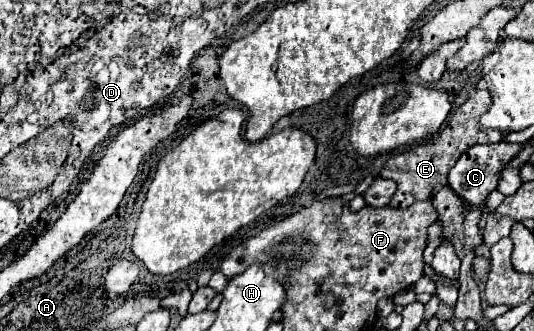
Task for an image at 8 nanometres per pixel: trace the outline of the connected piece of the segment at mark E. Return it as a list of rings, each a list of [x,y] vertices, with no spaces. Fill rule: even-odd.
[[[478,91],[472,93],[462,107],[450,117],[450,121],[438,131],[436,137],[432,137],[430,141],[402,151],[402,153],[394,153],[382,167],[380,177],[384,179],[392,179],[396,181],[396,193],[392,195],[388,207],[398,207],[398,209],[406,209],[410,207],[414,201],[426,201],[432,199],[444,185],[446,185],[446,177],[448,177],[448,169],[452,169],[452,165],[458,161],[460,153],[464,153],[464,149],[468,149],[468,145],[476,145],[476,143],[498,143],[500,139],[506,137],[504,131],[496,131],[496,129],[480,129],[480,115],[486,113],[486,109],[492,105],[490,93],[488,91]]]

